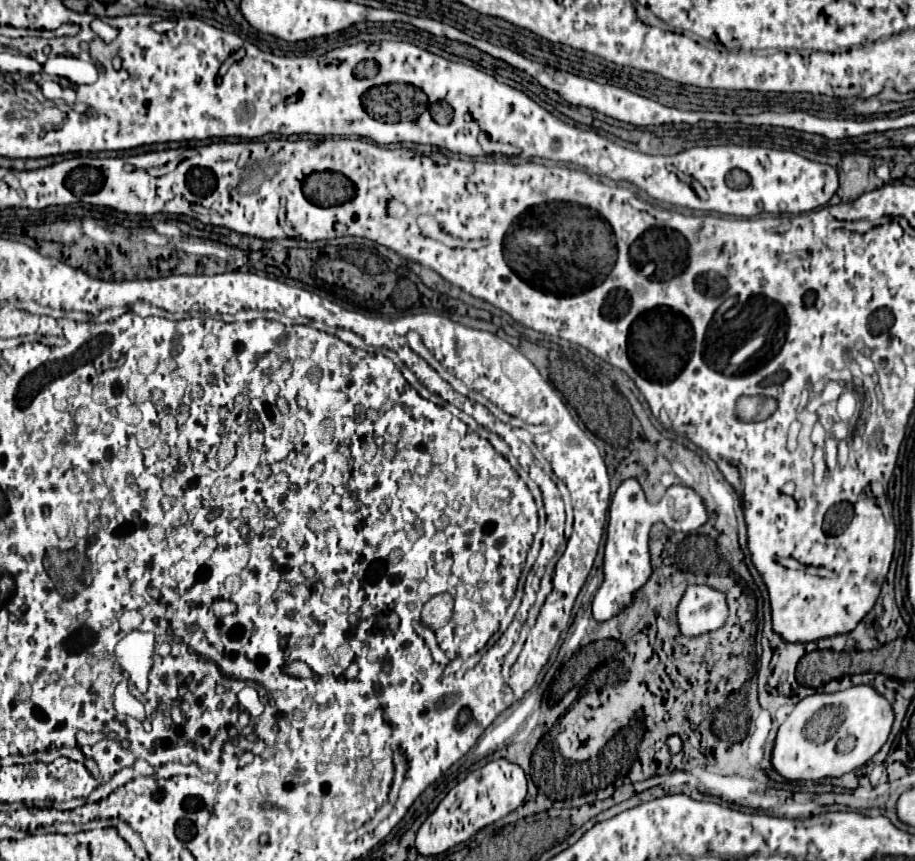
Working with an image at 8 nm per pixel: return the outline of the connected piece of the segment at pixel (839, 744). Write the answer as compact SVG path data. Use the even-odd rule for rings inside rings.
M853 685L835 693L815 693L801 699L789 717L781 723L771 755L771 763L779 775L785 779L825 779L825 777L841 777L849 771L863 767L867 761L875 757L875 753L885 745L891 727L895 721L893 707L885 695L879 695L871 685Z

